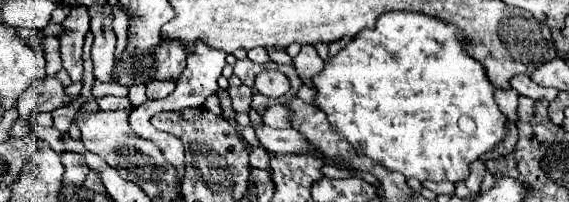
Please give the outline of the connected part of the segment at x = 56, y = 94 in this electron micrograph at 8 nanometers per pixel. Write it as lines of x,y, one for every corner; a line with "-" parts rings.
44,76
42,80
34,82
34,86
30,86
20,102
18,102
18,112
20,118
30,120
32,112
52,112
60,106
66,106
74,100
78,100
80,96
68,96
66,94
66,86
60,84
60,80
54,80
54,76

